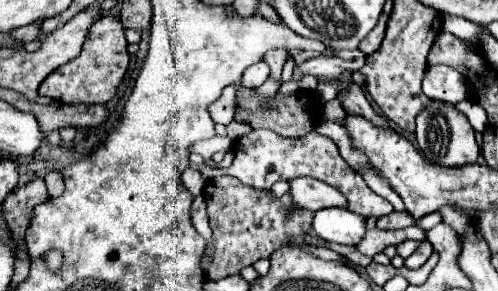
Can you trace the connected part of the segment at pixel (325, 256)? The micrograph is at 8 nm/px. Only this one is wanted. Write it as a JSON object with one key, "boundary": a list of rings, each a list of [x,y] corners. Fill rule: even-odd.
{"boundary":[[[302,246],[302,248],[308,250],[308,252],[312,252],[314,256],[322,258],[322,260],[342,260],[342,262],[346,262],[340,254],[336,254],[336,252],[330,250],[330,248],[324,248],[324,246],[320,246],[320,248],[316,248],[316,246]]]}

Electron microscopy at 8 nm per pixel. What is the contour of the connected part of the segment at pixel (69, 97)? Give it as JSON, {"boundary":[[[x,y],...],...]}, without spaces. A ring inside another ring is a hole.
{"boundary":[[[102,16],[88,32],[88,38],[84,42],[82,54],[74,58],[72,62],[60,66],[60,70],[52,72],[38,88],[40,96],[48,96],[52,100],[58,100],[62,104],[106,104],[110,98],[114,98],[126,70],[130,56],[126,52],[126,38],[124,38],[124,26],[118,16]]]}

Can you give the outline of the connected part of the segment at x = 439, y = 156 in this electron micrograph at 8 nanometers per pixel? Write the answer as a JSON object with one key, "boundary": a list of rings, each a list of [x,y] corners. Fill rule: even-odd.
{"boundary":[[[432,100],[416,116],[416,140],[422,154],[440,166],[464,166],[474,164],[480,158],[480,150],[474,140],[474,128],[470,126],[468,118],[454,104],[442,100]]]}

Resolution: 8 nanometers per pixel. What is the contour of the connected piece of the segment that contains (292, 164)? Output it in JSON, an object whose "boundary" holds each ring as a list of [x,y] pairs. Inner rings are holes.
{"boundary":[[[252,130],[250,134],[236,140],[234,146],[234,162],[224,168],[228,176],[238,178],[242,184],[258,188],[258,190],[270,190],[278,180],[292,180],[298,176],[310,176],[316,180],[322,180],[334,188],[338,188],[348,198],[348,210],[360,214],[360,216],[386,216],[394,208],[388,200],[380,198],[376,192],[372,192],[364,178],[360,178],[350,166],[340,158],[340,152],[336,150],[336,144],[328,138],[312,130],[310,134],[302,138],[282,138],[272,130]]]}

